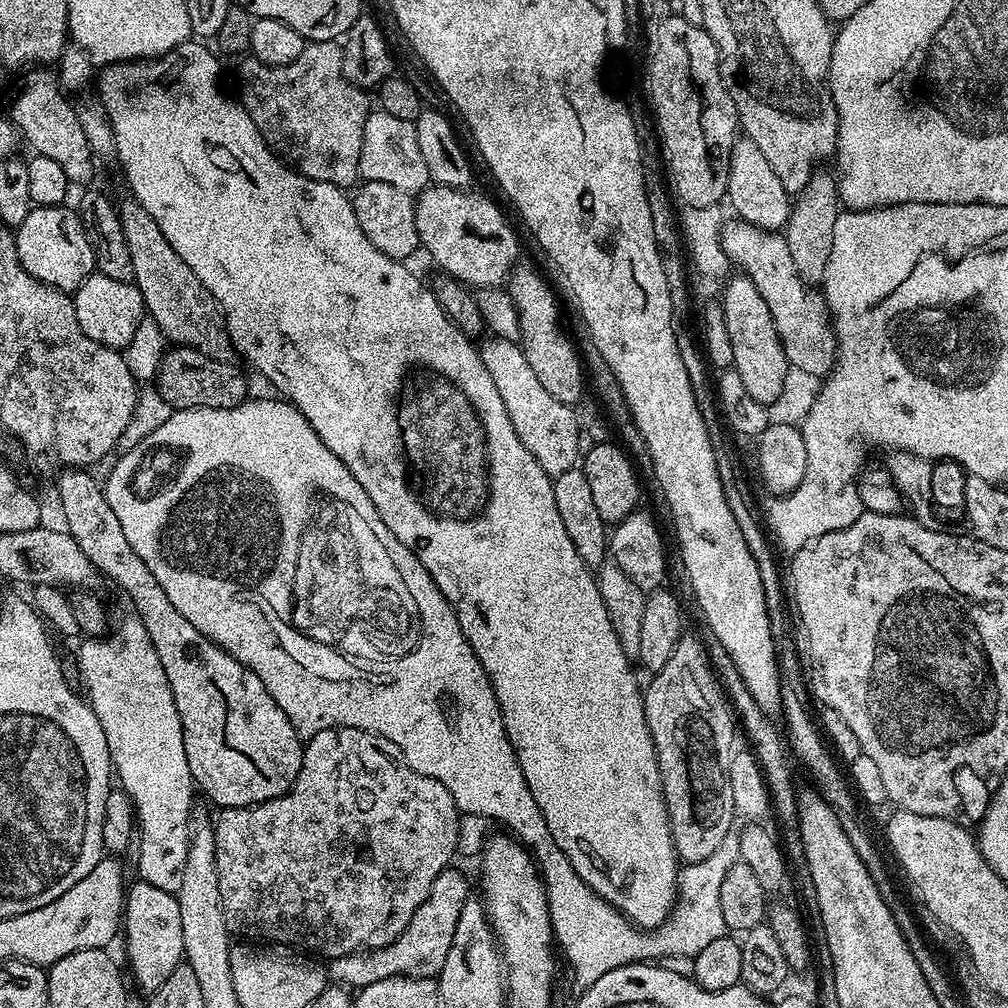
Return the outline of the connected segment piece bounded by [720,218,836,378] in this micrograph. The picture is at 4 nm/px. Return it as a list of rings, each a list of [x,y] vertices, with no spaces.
[[[739,218],[733,221],[733,224],[725,223],[721,227],[720,245],[729,261],[737,264],[740,267],[737,269],[754,282],[766,306],[770,306],[789,365],[819,378],[827,377],[836,362],[836,334],[832,331],[823,295],[809,290],[799,277],[783,235],[767,228],[756,228]]]

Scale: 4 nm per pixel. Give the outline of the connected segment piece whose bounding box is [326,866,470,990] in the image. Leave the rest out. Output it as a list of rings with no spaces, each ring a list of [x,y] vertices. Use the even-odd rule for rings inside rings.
[[[449,866],[434,878],[434,886],[430,886],[430,894],[418,906],[414,918],[406,926],[406,930],[397,940],[390,942],[385,948],[361,950],[351,956],[338,956],[327,965],[326,972],[332,976],[337,985],[351,986],[359,990],[391,976],[427,976],[435,977],[446,962],[446,954],[454,942],[454,932],[458,930],[458,920],[462,918],[462,906],[470,899],[468,880],[456,869]]]

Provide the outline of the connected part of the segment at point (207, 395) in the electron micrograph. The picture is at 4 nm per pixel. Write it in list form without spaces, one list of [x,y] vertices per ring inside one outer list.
[[[172,346],[165,351],[154,377],[154,388],[173,410],[182,408],[233,408],[249,399],[248,380],[235,363],[215,360],[193,348]]]

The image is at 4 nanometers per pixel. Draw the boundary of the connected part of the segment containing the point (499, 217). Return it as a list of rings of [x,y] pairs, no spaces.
[[[441,184],[429,186],[415,197],[416,224],[420,248],[432,255],[432,260],[441,268],[441,273],[459,281],[465,286],[476,288],[494,288],[503,285],[508,273],[517,263],[516,255],[520,252],[520,244],[516,241],[516,232],[508,225],[500,208],[488,196],[479,196],[473,190],[463,188],[447,188]]]

